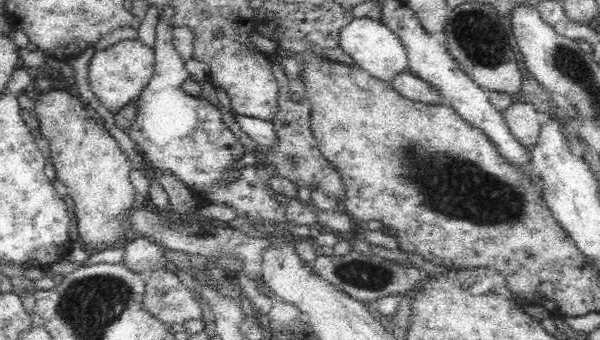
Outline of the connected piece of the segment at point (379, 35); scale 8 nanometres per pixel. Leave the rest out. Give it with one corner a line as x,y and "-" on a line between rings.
370,18
353,19
348,25
344,25
339,33
339,48
351,59
350,66
360,68
381,82
392,84
396,75
409,70
407,52
401,40
380,21

